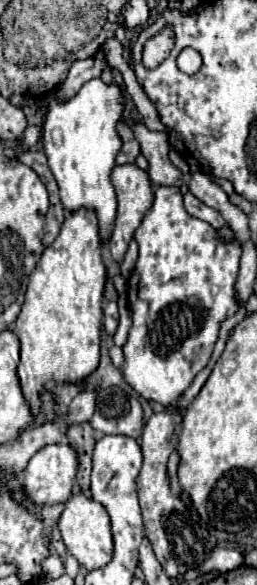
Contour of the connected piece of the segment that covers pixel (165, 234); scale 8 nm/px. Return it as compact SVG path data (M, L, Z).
M158 186L154 196L152 208L134 232L140 256L128 279L128 299L134 324L124 346L126 360L122 374L142 398L170 406L176 404L176 400L192 384L194 376L208 364L218 340L220 324L238 312L234 282L238 276L240 248L236 242L222 242L208 222L190 216L182 204L182 192L178 186Z

